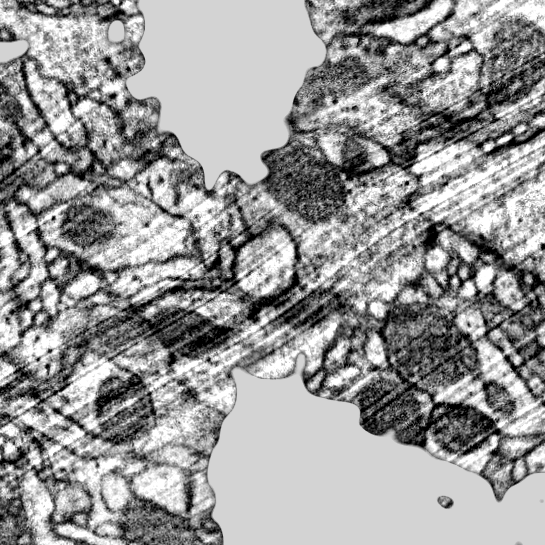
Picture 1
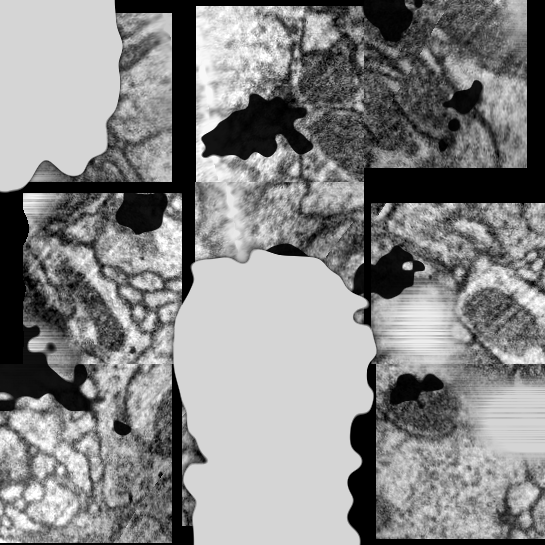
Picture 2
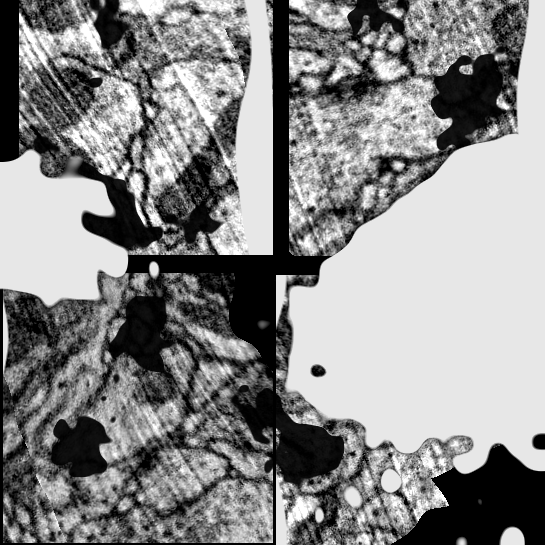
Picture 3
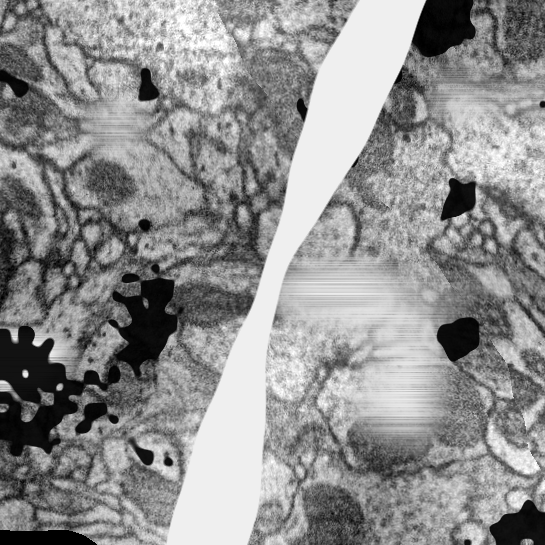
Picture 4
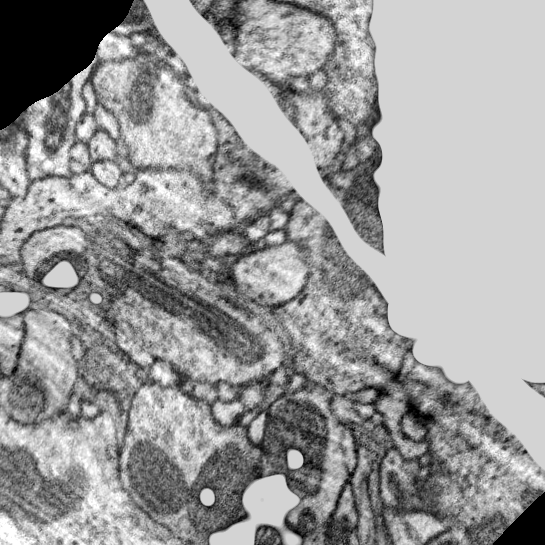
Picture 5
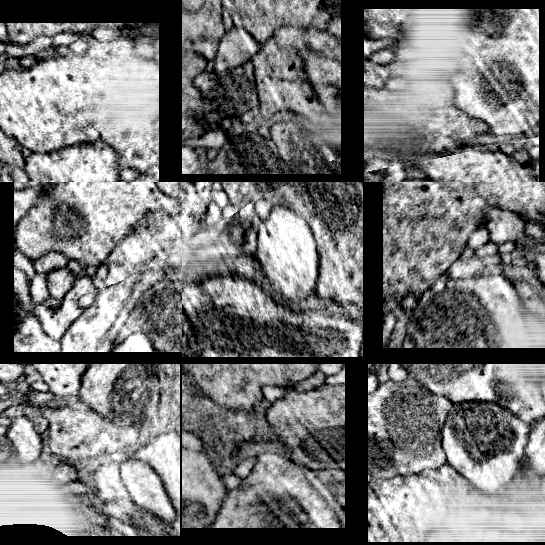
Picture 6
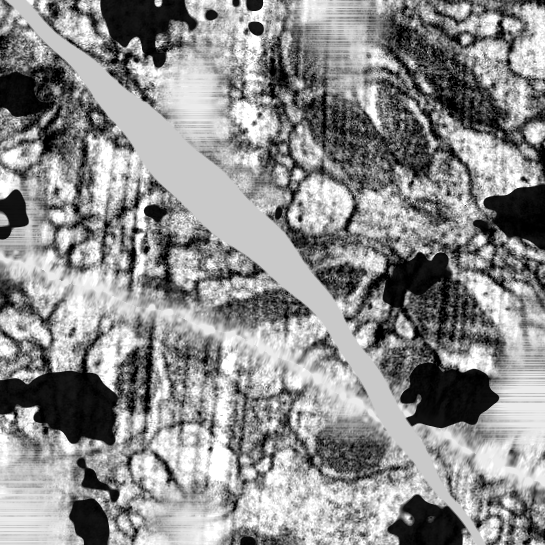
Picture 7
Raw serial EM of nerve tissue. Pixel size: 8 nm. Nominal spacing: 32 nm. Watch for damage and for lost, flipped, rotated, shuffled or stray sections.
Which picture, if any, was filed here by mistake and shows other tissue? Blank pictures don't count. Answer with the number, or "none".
none

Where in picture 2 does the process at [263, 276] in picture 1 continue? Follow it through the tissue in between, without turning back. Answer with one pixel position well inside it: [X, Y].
[339, 185]

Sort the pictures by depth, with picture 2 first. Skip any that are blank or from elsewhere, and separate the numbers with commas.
2, 7, 5, 6, 3, 4, 1

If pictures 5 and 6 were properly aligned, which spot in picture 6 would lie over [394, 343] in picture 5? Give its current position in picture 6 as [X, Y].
[460, 191]

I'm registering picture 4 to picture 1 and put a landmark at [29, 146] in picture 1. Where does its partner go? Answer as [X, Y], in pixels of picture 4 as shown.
[49, 105]

